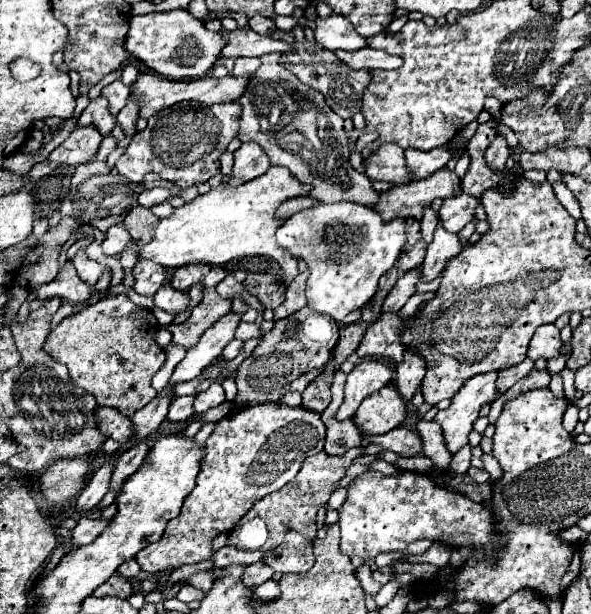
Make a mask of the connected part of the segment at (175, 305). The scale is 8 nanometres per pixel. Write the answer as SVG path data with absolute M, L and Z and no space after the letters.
M171 285L161 287L161 291L157 291L153 295L155 307L167 311L167 313L187 313L189 311L189 295L181 293L177 289L173 289Z

